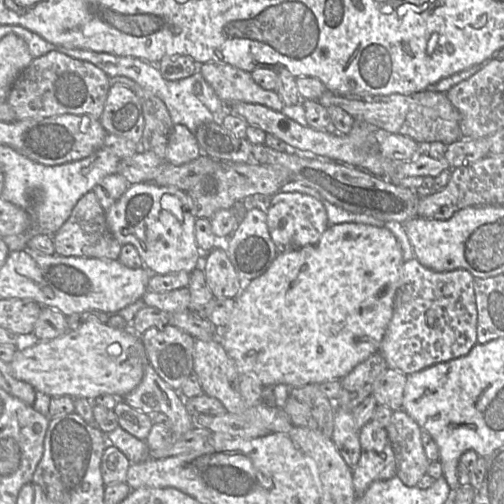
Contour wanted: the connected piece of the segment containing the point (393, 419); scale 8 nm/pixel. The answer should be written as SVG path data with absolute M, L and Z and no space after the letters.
M403 410L392 413L385 429L395 456L396 476L405 486L416 486L430 463L421 443L422 429Z

